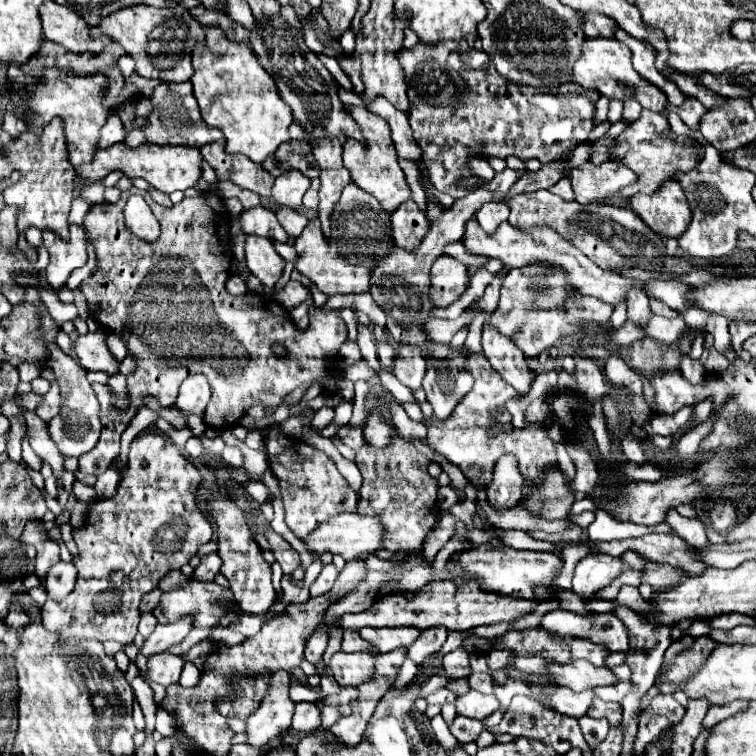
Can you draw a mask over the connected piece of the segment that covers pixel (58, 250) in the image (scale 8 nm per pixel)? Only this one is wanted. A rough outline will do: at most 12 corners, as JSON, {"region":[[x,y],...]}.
{"region":[[70,226],[70,240],[44,230],[50,264],[44,270],[54,290],[88,260],[86,232]]}

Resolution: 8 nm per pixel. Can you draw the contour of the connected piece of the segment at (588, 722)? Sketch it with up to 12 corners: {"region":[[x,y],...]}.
{"region":[[578,718],[584,740],[596,748],[608,734],[606,718]]}

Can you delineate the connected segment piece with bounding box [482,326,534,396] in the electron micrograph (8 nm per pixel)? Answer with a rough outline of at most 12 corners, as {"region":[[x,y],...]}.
{"region":[[490,326],[482,348],[496,372],[528,396],[534,372],[512,340]]}

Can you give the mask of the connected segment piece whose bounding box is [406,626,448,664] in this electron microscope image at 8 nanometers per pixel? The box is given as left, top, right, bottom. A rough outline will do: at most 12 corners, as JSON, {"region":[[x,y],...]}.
{"region":[[442,626],[422,630],[406,656],[416,664],[436,654],[446,642]]}

